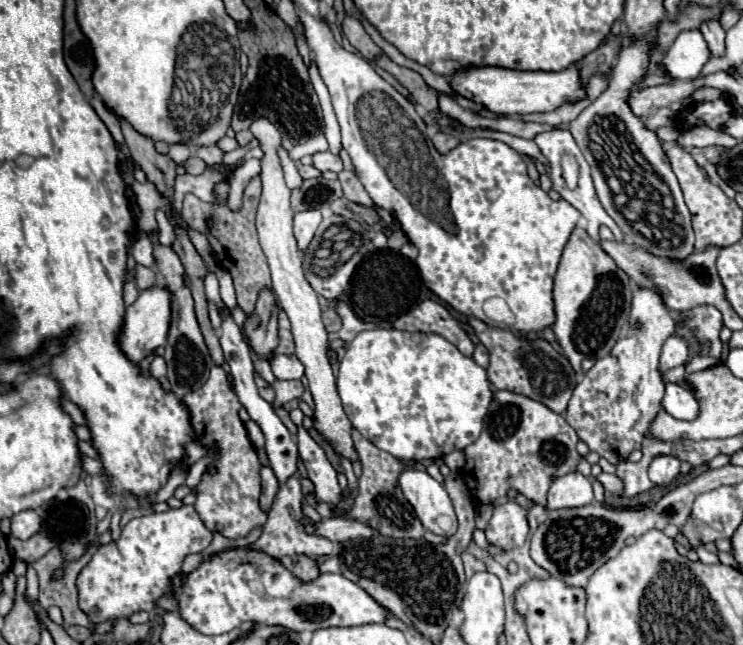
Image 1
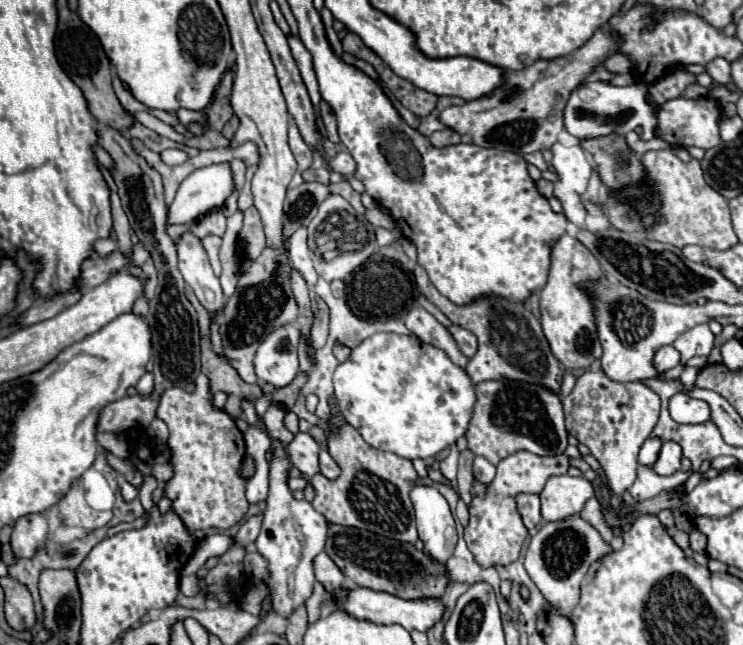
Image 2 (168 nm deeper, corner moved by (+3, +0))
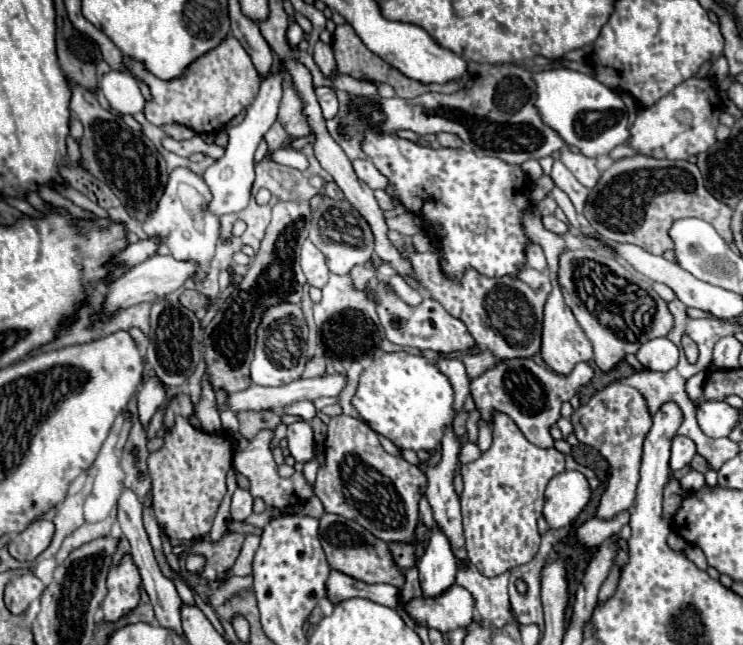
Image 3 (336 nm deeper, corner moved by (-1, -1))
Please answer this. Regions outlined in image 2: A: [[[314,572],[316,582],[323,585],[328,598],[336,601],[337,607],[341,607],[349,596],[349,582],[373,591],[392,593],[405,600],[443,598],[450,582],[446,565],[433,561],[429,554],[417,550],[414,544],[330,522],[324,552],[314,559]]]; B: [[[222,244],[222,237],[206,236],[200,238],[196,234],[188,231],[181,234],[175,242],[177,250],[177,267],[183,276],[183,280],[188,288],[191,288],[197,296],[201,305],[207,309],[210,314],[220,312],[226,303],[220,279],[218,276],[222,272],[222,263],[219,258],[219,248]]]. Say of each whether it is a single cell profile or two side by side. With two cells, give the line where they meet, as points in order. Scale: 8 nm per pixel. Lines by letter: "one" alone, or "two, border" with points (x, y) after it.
A: two, border (324, 551), (336, 566), (349, 581)
B: two, border (202, 238), (202, 247), (207, 255), (212, 271), (217, 276)

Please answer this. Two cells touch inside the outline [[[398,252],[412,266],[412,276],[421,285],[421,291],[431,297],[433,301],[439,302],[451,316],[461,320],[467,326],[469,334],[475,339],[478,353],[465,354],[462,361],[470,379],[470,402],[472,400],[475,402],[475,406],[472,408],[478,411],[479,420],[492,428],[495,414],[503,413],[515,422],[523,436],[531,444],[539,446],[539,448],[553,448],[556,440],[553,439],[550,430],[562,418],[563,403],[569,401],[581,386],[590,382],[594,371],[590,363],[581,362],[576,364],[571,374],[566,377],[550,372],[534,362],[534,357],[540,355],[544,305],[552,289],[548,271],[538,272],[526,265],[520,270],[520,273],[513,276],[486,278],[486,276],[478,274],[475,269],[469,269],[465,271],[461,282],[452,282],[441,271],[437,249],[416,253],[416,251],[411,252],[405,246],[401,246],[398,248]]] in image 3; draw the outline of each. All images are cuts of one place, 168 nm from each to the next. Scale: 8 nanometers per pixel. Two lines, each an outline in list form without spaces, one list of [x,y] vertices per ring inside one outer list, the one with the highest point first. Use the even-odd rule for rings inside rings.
[[[401,246],[398,252],[412,266],[412,276],[421,285],[421,291],[439,302],[451,316],[461,320],[475,339],[478,353],[462,357],[470,381],[480,378],[503,361],[534,359],[540,355],[544,305],[552,289],[547,270],[538,272],[526,265],[513,276],[486,278],[475,269],[469,269],[461,282],[452,282],[441,271],[437,249],[416,253]]]
[[[511,359],[497,364],[480,378],[470,381],[470,402],[475,402],[473,410],[478,411],[479,420],[487,423],[490,428],[493,426],[495,414],[503,413],[515,422],[531,444],[539,448],[553,448],[556,440],[550,430],[562,418],[563,403],[569,401],[581,386],[587,385],[593,375],[590,363],[576,364],[571,374],[566,377],[539,366],[534,359]]]

